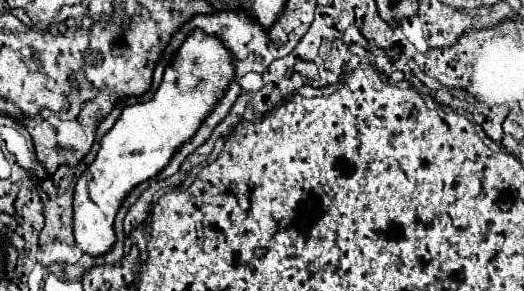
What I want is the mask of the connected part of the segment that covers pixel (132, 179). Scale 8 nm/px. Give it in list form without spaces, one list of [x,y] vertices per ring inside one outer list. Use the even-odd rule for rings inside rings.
[[[196,30],[186,38],[174,62],[166,68],[154,98],[122,110],[114,128],[102,138],[96,160],[78,178],[74,188],[74,238],[84,254],[98,258],[114,248],[114,216],[124,198],[138,184],[154,178],[170,162],[174,152],[204,122],[232,78],[234,68],[230,52],[218,38],[204,36]]]

